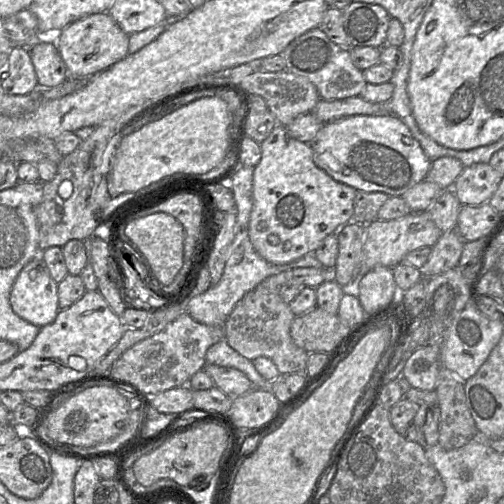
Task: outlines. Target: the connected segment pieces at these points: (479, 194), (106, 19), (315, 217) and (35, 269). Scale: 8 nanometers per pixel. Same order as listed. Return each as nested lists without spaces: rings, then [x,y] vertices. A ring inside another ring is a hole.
[[[475,163],[464,167],[452,189],[462,205],[480,205],[489,201],[502,177],[489,163]]]
[[[107,12],[91,14],[76,20],[54,35],[59,54],[70,77],[94,76],[129,55],[129,35]]]
[[[281,124],[274,127],[270,135],[260,143],[260,146],[262,156],[258,164],[254,167],[253,172],[253,207],[249,221],[249,238],[256,252],[266,261],[272,264],[287,264],[298,260],[308,252],[315,252],[326,236],[338,232],[348,221],[352,221],[356,189],[336,181],[324,170],[319,168],[314,163],[313,149],[311,145],[290,137],[287,133],[286,127]]]
[[[40,256],[28,262],[16,277],[10,304],[20,318],[39,328],[55,320],[60,310],[58,284]]]

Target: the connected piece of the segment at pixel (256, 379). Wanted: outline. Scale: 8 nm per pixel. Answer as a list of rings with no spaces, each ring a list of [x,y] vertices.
[[[226,339],[220,340],[207,350],[206,364],[238,369],[249,378],[254,388],[269,388],[270,382],[267,382],[256,370],[252,360],[235,351]]]

